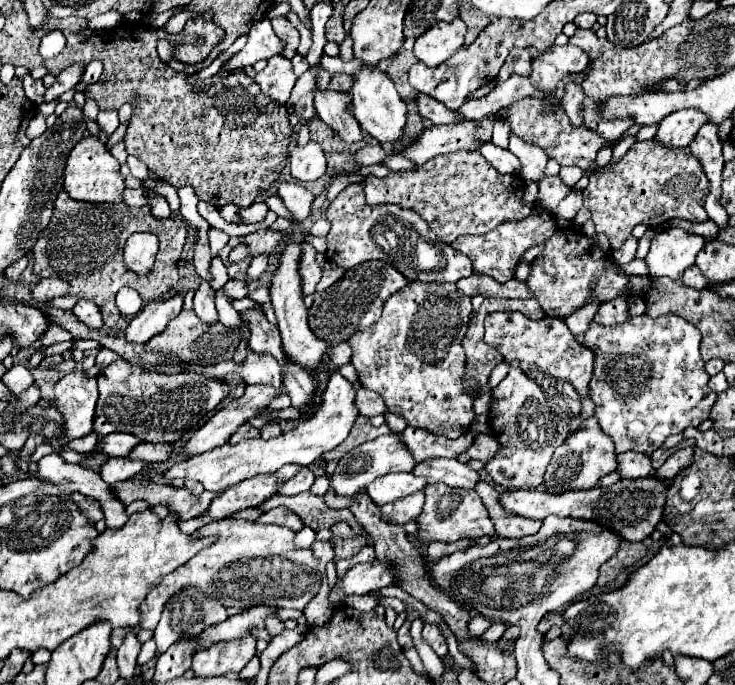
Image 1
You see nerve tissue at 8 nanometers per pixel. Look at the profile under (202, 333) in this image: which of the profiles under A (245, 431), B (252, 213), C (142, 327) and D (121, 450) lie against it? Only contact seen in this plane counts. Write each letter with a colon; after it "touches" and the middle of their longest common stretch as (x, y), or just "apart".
A: apart
B: apart
C: touches (164, 327)
D: apart

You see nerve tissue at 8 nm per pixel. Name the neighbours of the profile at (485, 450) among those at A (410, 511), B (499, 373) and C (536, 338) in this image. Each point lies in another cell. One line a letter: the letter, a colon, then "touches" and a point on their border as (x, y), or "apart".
A: apart
B: apart
C: touches (500, 447)

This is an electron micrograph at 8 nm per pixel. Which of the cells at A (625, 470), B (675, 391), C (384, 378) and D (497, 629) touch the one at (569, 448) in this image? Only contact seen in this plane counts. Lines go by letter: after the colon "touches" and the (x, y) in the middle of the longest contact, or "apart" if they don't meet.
A: touches (615, 461)
B: touches (606, 432)
C: apart
D: apart

